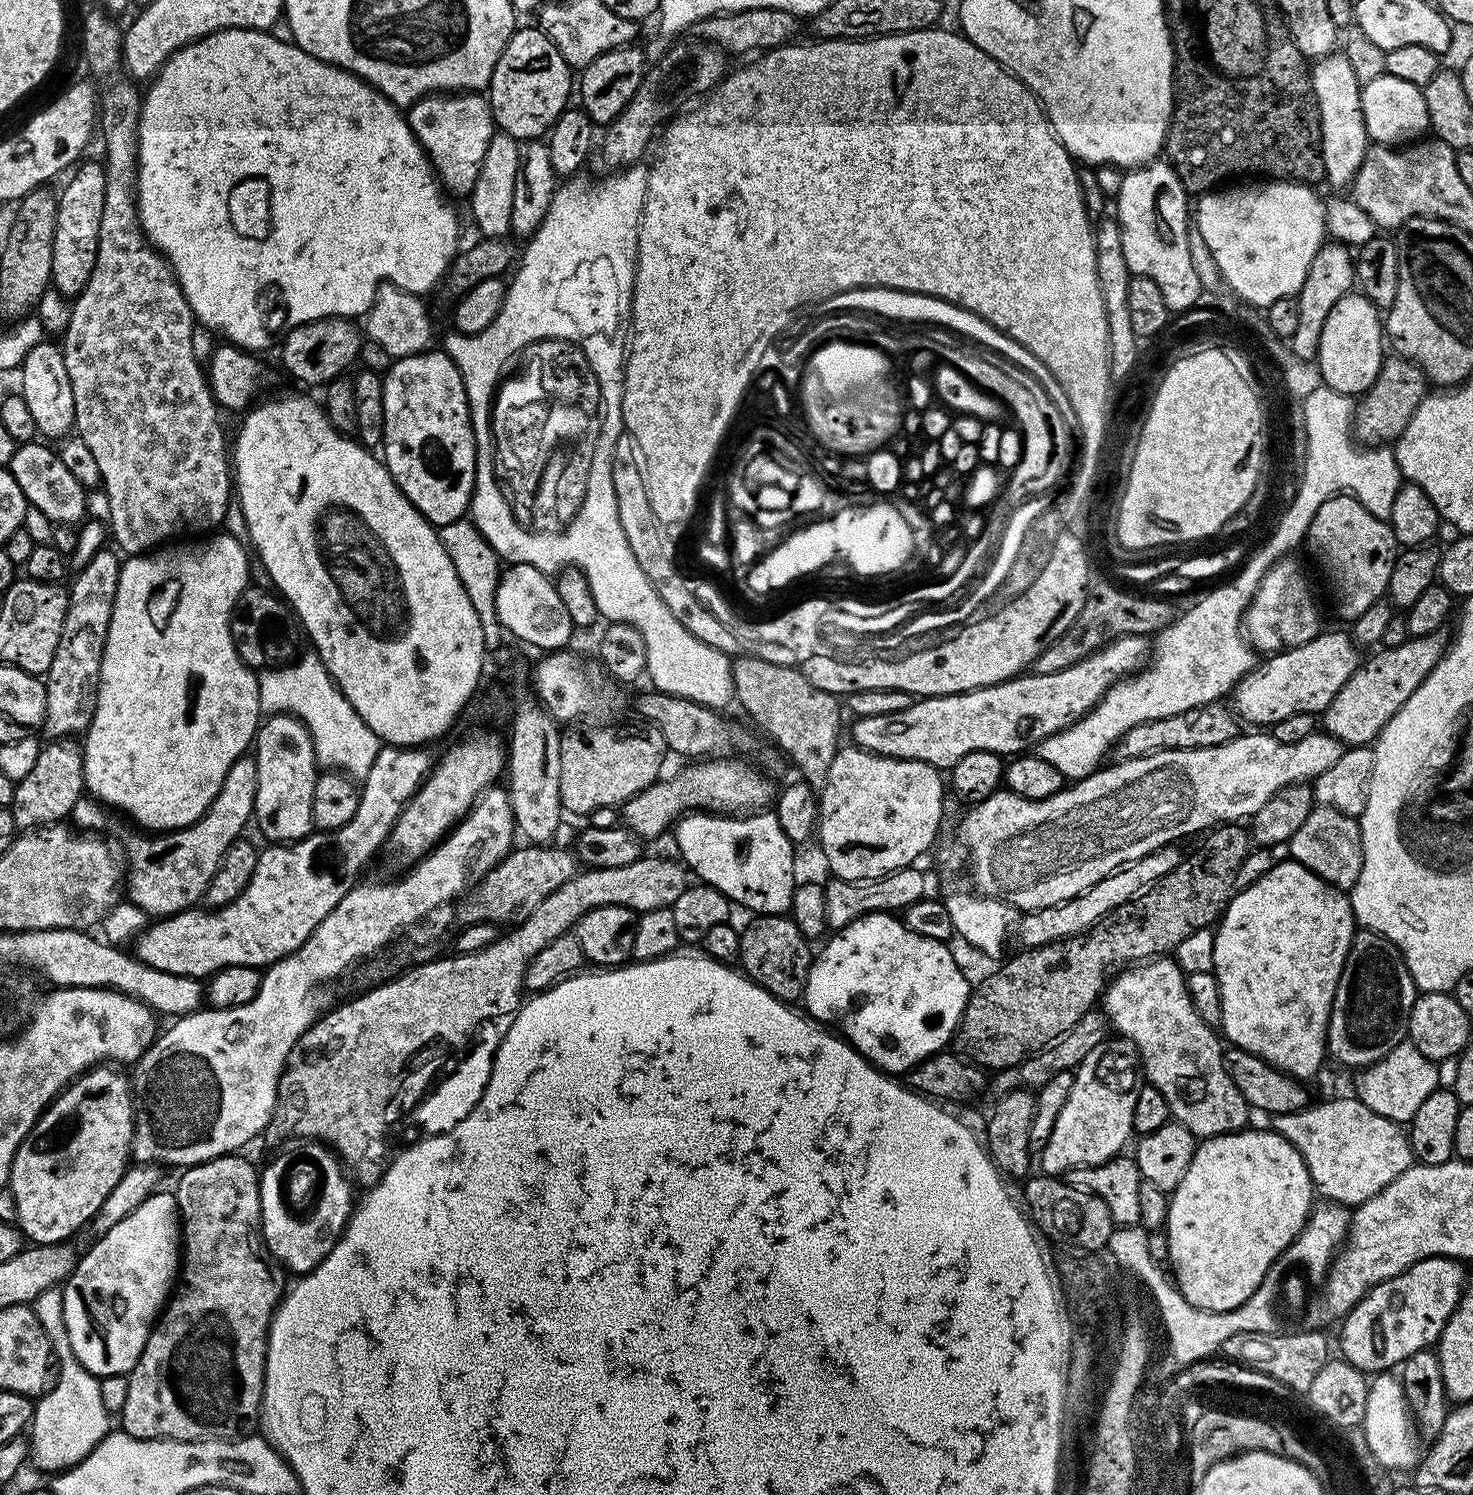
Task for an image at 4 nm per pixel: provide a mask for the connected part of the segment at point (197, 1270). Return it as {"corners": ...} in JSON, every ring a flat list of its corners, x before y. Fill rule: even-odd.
{"corners":[[233,1154,230,1156,219,1156,210,1162,202,1162,194,1164,183,1169,184,1172,180,1176,180,1181,174,1187,174,1195,176,1198,176,1207,180,1209,180,1223,182,1225,182,1263,178,1273,178,1283,175,1285,174,1291,171,1293,170,1299,167,1301,166,1307,161,1311,157,1321,152,1326,152,1333,148,1335,146,1346,142,1350,142,1354,138,1358,138,1362,133,1366,132,1371,127,1373,130,1382,130,1390,126,1394,126,1406,118,1414,118,1420,121,1420,122,1431,130,1434,139,1440,181,1440,182,1442,194,1442,195,1440,230,1440,233,1438,243,1438,253,1431,252,1427,257,1427,260,1419,260,1399,264,1393,264,1367,268,1361,268,1333,272,1327,272,1317,276,1315,276,1309,286,1292,286,1284,284,1288,285,1269,277,1264,276,1259,269,1254,262,1243,260,1234,260,1178,258,1175,257,1165,252,1165,250,1161,244,1157,244,1154]]}

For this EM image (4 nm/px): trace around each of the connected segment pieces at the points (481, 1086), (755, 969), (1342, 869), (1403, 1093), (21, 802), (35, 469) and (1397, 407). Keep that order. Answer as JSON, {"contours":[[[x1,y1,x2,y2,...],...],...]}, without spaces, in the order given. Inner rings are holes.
{"contours":[[[486,1019,480,1022,472,1035,472,1046,466,1056,455,1066,454,1070,444,1077,436,1088,427,1096,426,1100,421,1099,414,1110,417,1124,427,1135,440,1135,449,1132,470,1114,470,1110,481,1100,482,1094,489,1082,492,1073,493,1058,500,1048,502,1030,498,1028,496,1020]],[[757,915,740,932,738,964,743,975,758,987,765,988,770,995,781,1002,799,1001,803,997,806,990,806,978,810,974,813,959,813,945,808,937,802,934,802,930,798,930,791,915]],[[1316,806,1306,822,1286,844,1287,855,1318,874,1327,884,1350,890,1358,882,1358,874,1364,865,1360,821,1355,816,1342,814,1342,810]],[[1405,1042,1394,1046,1386,1058,1374,1062,1371,1068,1359,1071,1355,1076,1355,1097,1366,1104,1376,1114,1384,1116,1397,1124,1409,1123,1418,1107,1440,1086,1440,1074,1437,1061,1426,1058,1418,1046],[1440,1080,1440,1081,1439,1081]],[[72,738,48,740,41,747,30,774,16,781,11,809,17,829,35,830,67,821,85,792,83,747]],[[29,442,17,447,10,465,12,476,18,482,24,497,28,499,29,505,42,510,42,514,46,514,46,518,50,518,53,525,79,525,86,516,86,490,78,482,78,478,74,478,74,474,70,474,66,466,62,466,59,455,40,443,44,442]],[[1395,354,1389,355,1380,365,1380,373,1372,387,1359,397,1355,405,1355,439,1364,446,1388,446,1399,440,1425,395,1424,371,1411,360,1405,360,1404,357]]]}

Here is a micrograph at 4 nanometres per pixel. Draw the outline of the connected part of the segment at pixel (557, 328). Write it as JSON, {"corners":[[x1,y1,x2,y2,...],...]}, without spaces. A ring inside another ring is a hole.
{"corners":[[637,162,627,165,618,173,608,174,608,177,600,182,582,180,580,176,563,181,552,195,546,218,527,241,528,249,525,252,523,249,518,267,511,273,512,284,510,280,504,293,504,305,502,310,498,310,494,322,490,322,490,326,486,326,486,330,482,330,477,336,467,336,464,332,455,330,449,331,450,334,445,338,442,348,458,366,468,391,468,407,472,414,472,429,476,435,475,490,470,505,470,518,486,538,486,542,490,542,501,561,508,564,528,564,541,574,556,574,568,565,579,568,590,586,590,594,598,606,601,617,613,624,634,626,634,630,642,634,646,641,646,676,647,679,652,679,651,687,655,691,686,698,707,708,724,710,727,709,728,703,733,703,736,694,732,660,725,652,706,646,706,642,698,642,698,638,694,638,694,634,690,634,690,630,686,630,686,626,682,626,682,622,678,622,678,618,670,614,666,602,658,598,658,590,654,590,650,578,646,578,642,566,638,566,634,553,630,550,630,542,626,542,626,534,622,534,622,522,618,522,618,501,614,499,612,455,621,432,625,431,620,403,624,393,626,345,630,340,632,287,636,281,636,247,640,233,640,216,644,213,644,198,649,180,649,167,643,164],[542,339,568,339,582,346,584,353,590,357,590,362,600,369,600,380,603,381,605,392,602,405,605,425,600,438,599,455,595,457,586,492,578,496,580,505,569,512,564,512,564,508,571,506,574,502,573,497,560,493,554,484,545,486,541,474,528,474,528,478,532,478,532,492,528,492,528,512,517,512,513,510,510,502,501,500,498,479,492,474,494,464,488,441,492,432,491,411,498,385,502,380,500,371,508,360,508,348,524,350]]}

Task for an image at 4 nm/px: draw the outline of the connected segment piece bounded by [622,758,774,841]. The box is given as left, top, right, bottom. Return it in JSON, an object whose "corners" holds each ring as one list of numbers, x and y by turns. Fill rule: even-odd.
{"corners":[[741,758,701,760,689,763,677,776,661,778,622,805,623,823,645,841,671,829,689,810,711,810,716,814,755,814,774,800,774,788,763,771,751,768]]}

